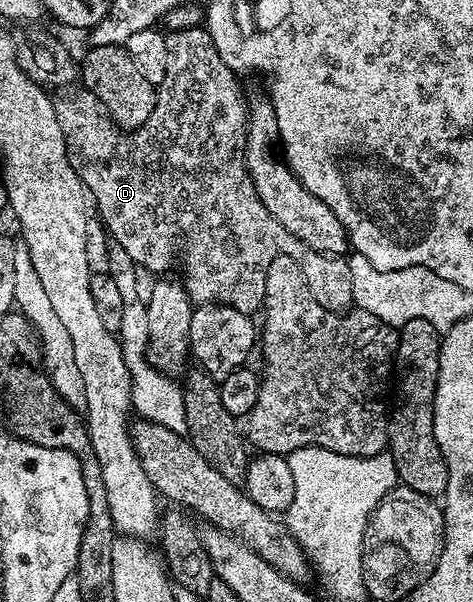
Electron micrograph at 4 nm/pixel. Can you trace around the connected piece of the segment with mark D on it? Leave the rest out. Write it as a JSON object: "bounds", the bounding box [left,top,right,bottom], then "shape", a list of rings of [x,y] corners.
{"bounds":[55,26,354,314],"shape":[[[203,26],[178,28],[169,31],[165,35],[164,41],[166,42],[166,78],[162,78],[162,82],[156,88],[156,105],[150,118],[141,128],[118,130],[115,122],[112,121],[111,114],[106,110],[106,106],[102,106],[102,102],[98,102],[95,94],[87,90],[79,90],[80,92],[74,93],[73,96],[64,96],[61,100],[55,101],[58,126],[62,126],[62,134],[66,138],[70,166],[74,166],[74,170],[80,175],[80,181],[84,183],[87,195],[94,201],[95,211],[96,208],[100,211],[100,216],[104,219],[109,234],[112,235],[111,239],[118,246],[122,246],[122,250],[126,250],[126,254],[130,254],[132,261],[141,269],[149,268],[150,271],[156,272],[159,268],[171,266],[172,251],[176,248],[176,239],[181,236],[184,239],[185,276],[183,276],[182,283],[188,296],[192,299],[193,305],[196,306],[225,304],[239,312],[259,313],[264,307],[266,270],[270,270],[270,262],[274,262],[274,258],[279,256],[289,256],[294,258],[294,262],[298,262],[298,266],[302,270],[302,278],[306,278],[306,286],[310,286],[310,294],[314,294],[314,302],[318,302],[318,306],[341,314],[349,311],[354,304],[352,298],[354,291],[353,283],[350,282],[350,266],[347,259],[344,256],[327,256],[316,252],[310,246],[306,246],[306,242],[294,238],[294,234],[290,234],[290,230],[286,230],[282,226],[282,222],[278,222],[278,218],[274,218],[274,214],[270,214],[270,210],[266,210],[266,206],[262,206],[262,198],[258,198],[258,190],[244,166],[243,159],[239,155],[232,156],[232,136],[243,138],[248,135],[248,105],[245,93],[240,93],[240,84],[236,81],[239,80],[237,73],[231,72],[226,66],[226,62],[222,62],[207,28]]]}

